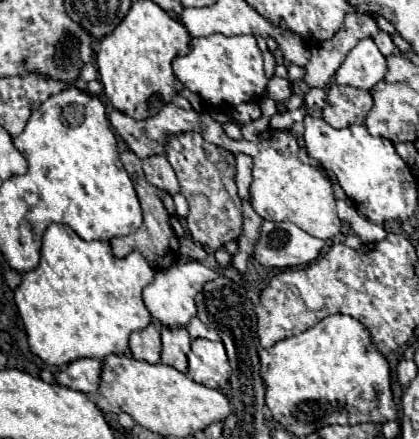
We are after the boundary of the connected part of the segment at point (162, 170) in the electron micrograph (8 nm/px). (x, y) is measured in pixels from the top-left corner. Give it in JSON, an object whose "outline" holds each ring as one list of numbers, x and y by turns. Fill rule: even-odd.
{"outline":[[153,155,153,157,143,159,143,171,145,171,145,177,147,177,147,181,151,185,155,185,155,187,159,187,163,191,169,191,169,193,179,191,175,171,169,165,165,155]]}

